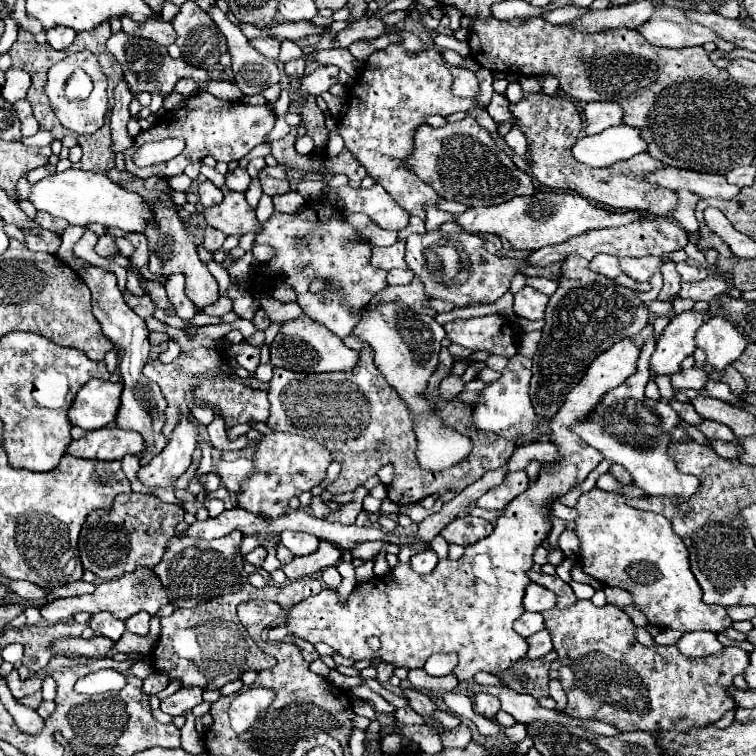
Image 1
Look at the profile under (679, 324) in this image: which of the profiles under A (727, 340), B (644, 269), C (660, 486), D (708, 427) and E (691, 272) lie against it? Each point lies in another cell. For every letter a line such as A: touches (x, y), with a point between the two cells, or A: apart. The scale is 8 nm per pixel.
A: touches (697, 331)
B: apart
C: touches (652, 354)
D: apart
E: apart

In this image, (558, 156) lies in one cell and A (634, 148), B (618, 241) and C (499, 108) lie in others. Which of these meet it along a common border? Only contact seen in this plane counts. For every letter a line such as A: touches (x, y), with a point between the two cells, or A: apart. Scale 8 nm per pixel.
A: touches (602, 166)
B: touches (657, 216)
C: touches (512, 114)

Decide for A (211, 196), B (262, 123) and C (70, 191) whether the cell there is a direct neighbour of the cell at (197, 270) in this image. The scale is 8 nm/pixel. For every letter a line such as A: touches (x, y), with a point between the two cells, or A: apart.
A: apart
B: touches (145, 177)
C: touches (137, 194)

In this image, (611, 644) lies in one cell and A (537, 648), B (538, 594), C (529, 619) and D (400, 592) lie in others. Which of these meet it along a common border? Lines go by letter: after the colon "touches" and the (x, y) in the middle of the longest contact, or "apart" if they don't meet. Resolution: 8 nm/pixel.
A: touches (551, 637)
B: touches (549, 590)
C: touches (543, 620)
D: touches (528, 576)

